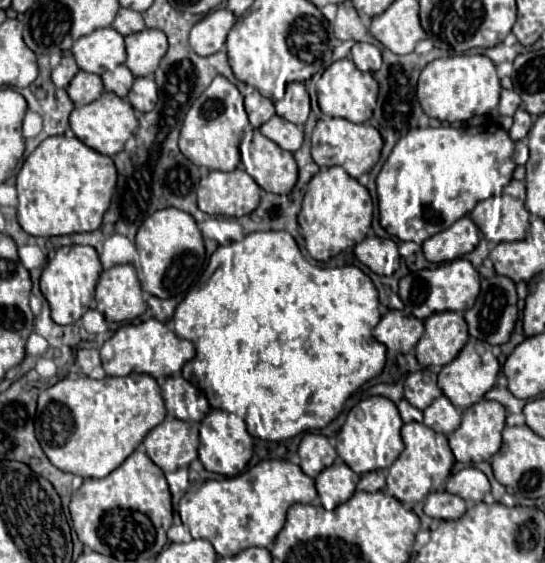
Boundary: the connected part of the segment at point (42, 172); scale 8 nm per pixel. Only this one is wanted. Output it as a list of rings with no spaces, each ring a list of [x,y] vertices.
[[[67,136],[45,138],[23,162],[17,174],[17,220],[31,236],[65,236],[93,232],[101,226],[117,182],[115,164],[109,156]]]

